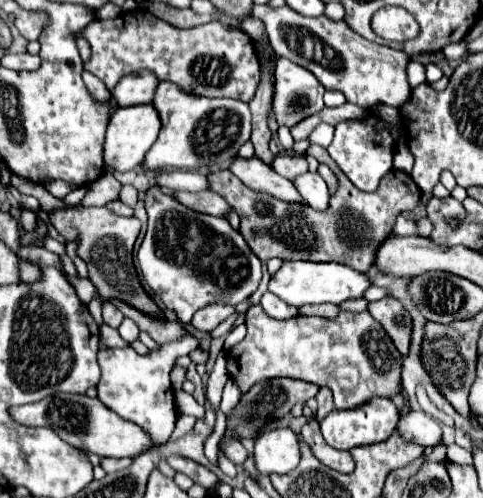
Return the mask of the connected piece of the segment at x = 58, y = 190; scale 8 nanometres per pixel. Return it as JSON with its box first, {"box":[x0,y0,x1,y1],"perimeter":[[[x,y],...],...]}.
{"box":[45,181,75,199],"perimeter":[[[53,181],[53,183],[47,183],[45,185],[45,189],[51,193],[51,195],[55,195],[55,197],[59,197],[59,199],[63,199],[69,191],[73,191],[75,187],[69,187],[67,183],[59,183],[59,181]]]}

